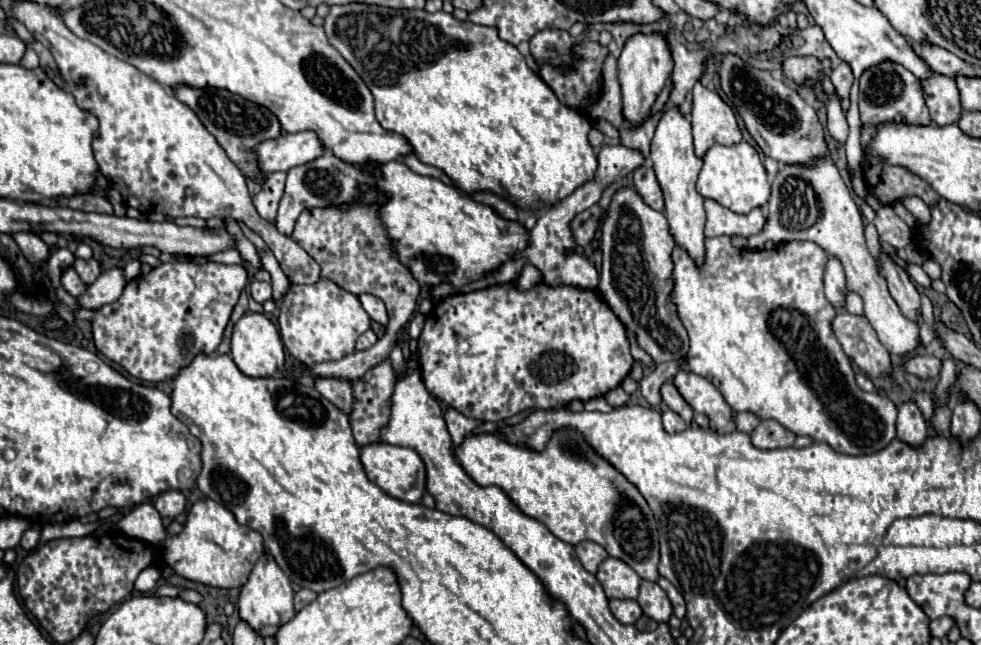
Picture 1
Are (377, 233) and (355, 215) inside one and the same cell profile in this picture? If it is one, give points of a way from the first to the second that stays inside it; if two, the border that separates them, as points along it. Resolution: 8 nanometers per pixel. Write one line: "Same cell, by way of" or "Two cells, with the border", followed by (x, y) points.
Same cell, by way of (366, 225)

